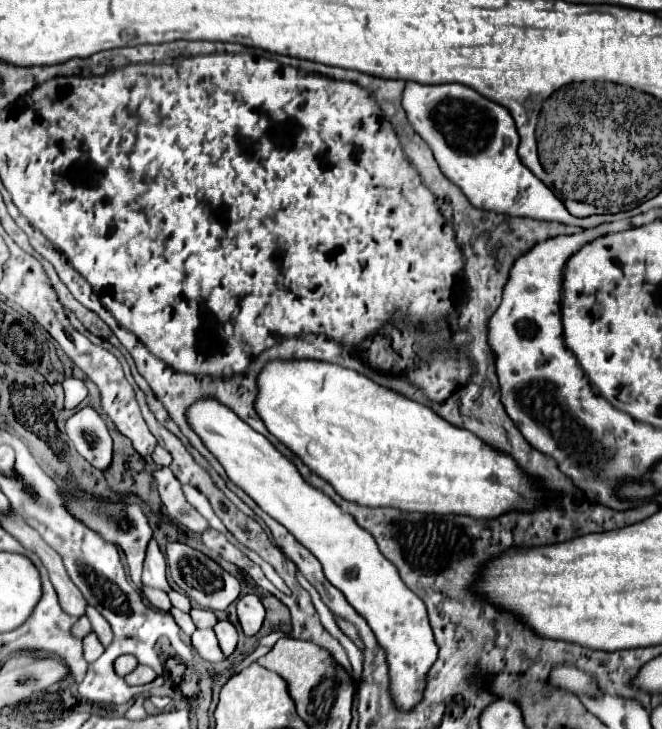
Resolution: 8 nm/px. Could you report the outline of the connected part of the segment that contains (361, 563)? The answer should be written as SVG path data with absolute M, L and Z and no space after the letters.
M199 399L189 407L187 419L207 449L225 467L229 479L243 487L265 513L289 529L289 533L321 561L329 583L341 589L347 601L367 619L379 645L385 647L391 693L397 707L409 711L409 707L417 705L425 687L425 675L437 659L437 645L421 599L401 583L397 567L381 555L373 535L359 527L353 515L343 511L321 489L309 485L297 467L281 455L269 439L253 431L245 421L233 415L233 411L225 409L225 405L215 399Z

